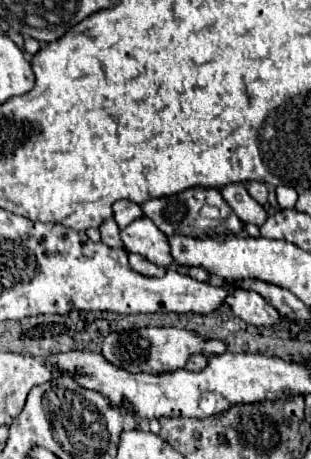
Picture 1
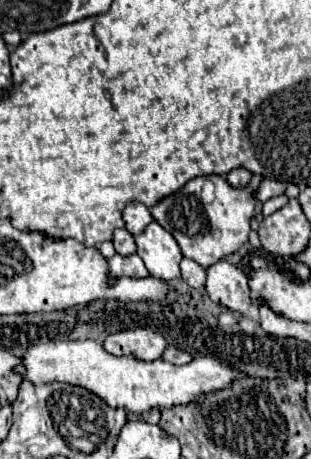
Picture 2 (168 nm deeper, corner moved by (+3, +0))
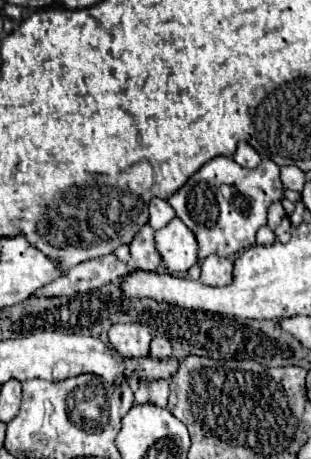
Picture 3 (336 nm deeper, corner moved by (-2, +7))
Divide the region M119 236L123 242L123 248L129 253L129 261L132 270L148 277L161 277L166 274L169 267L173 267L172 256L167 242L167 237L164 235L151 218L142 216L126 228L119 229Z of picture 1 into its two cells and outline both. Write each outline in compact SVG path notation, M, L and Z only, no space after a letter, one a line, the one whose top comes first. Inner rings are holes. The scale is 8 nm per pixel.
M143 215L133 220L126 228L119 229L119 236L126 252L143 256L163 268L174 266L167 237L154 225L151 218Z
M129 253L129 261L132 270L148 277L161 277L166 274L167 268L158 266L154 262L149 262L148 259L138 254Z

